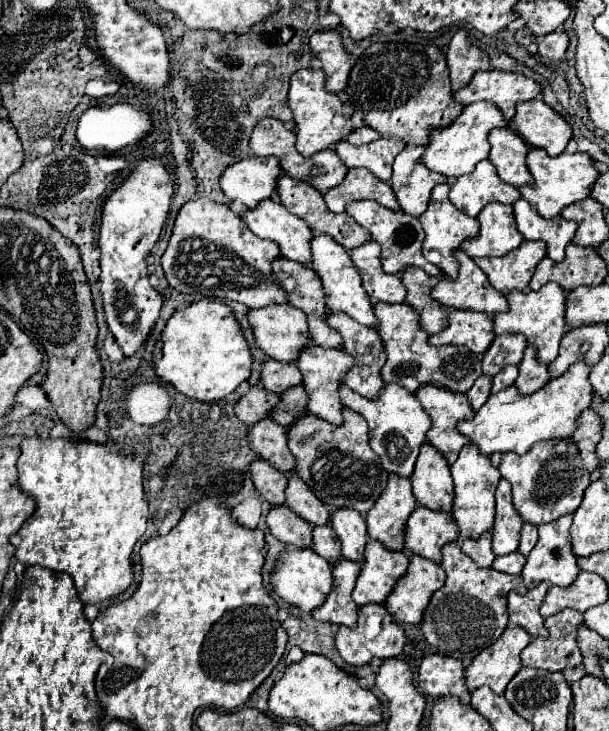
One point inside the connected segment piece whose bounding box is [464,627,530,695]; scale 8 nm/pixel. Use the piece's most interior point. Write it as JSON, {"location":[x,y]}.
{"location":[494,666]}

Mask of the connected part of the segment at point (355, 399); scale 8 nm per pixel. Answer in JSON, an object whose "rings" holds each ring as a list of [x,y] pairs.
{"rings":[[[396,383],[384,385],[376,399],[366,399],[366,397],[354,393],[352,389],[348,389],[346,385],[342,385],[340,399],[342,399],[344,407],[360,413],[368,421],[370,447],[380,457],[382,467],[388,473],[410,477],[416,457],[418,457],[418,449],[426,441],[426,431],[430,429],[430,417],[420,407],[420,401],[412,393],[402,389],[402,385],[396,385]]]}

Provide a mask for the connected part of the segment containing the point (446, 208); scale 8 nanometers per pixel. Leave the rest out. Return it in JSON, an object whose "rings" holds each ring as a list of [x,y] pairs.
{"rings":[[[438,183],[434,189],[432,189],[432,197],[430,197],[430,205],[426,209],[426,213],[420,215],[420,223],[424,227],[424,243],[422,243],[422,255],[438,265],[448,277],[456,277],[458,273],[458,261],[452,257],[452,251],[460,247],[460,243],[464,239],[470,239],[478,233],[478,221],[468,217],[464,211],[456,209],[450,199],[448,199],[448,191],[450,191],[450,185],[448,183]]]}

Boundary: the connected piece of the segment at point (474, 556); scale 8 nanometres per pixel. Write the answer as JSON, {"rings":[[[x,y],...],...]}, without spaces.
{"rings":[[[486,531],[482,533],[478,539],[474,541],[464,541],[462,543],[462,551],[478,565],[478,567],[490,567],[494,561],[494,553],[492,553],[492,533]]]}

